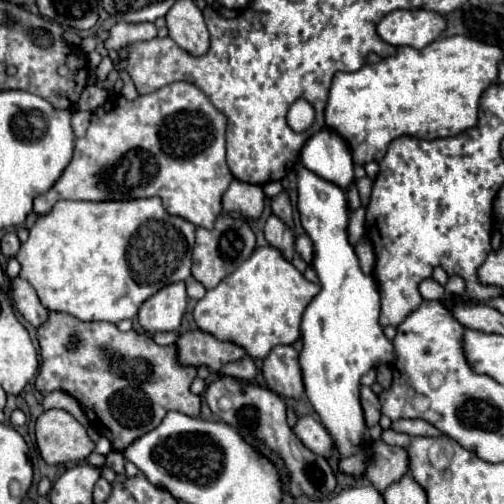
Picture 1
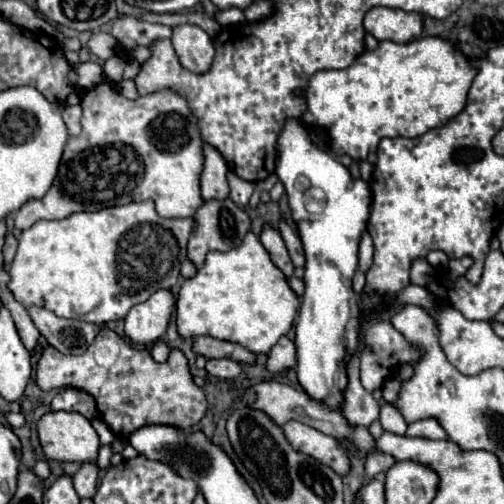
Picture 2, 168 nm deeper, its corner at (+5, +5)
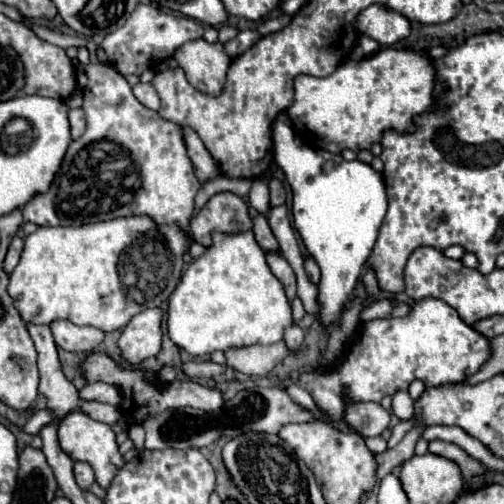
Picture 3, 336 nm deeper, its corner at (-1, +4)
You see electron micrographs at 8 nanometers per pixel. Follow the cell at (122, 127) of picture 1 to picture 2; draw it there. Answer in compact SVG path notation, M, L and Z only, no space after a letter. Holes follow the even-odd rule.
M100 82L82 96L80 106L84 110L82 132L78 136L68 138L58 166L58 176L46 196L40 200L26 202L16 212L16 228L26 230L38 220L60 220L76 212L96 212L108 206L124 206L130 202L144 200L154 200L156 212L162 218L194 216L194 212L202 204L202 138L198 122L180 94L172 90L162 90L156 94L142 96L138 100L128 100L120 94L116 84Z

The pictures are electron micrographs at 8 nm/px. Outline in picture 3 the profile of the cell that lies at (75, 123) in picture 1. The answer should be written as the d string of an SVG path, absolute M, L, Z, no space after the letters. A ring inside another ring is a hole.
M70 109L68 119L70 119L70 125L72 125L72 139L82 137L82 135L84 135L84 129L86 129L84 111L82 111L82 109Z

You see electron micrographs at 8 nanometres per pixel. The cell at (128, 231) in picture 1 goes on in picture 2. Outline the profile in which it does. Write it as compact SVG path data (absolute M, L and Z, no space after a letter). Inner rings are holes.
M152 200L104 208L100 212L78 212L64 220L40 220L24 230L18 240L18 252L8 272L8 288L26 308L42 306L62 318L94 324L124 320L132 306L146 302L156 290L170 290L178 284L180 264L188 258L186 242L192 226L194 218L160 218Z

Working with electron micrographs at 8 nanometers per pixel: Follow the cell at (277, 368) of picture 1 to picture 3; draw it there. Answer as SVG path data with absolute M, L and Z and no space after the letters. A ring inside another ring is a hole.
M298 325L288 327L286 333L284 333L284 343L286 343L286 347L288 347L290 351L300 349L300 345L304 343L304 333L302 333L302 329L300 329Z

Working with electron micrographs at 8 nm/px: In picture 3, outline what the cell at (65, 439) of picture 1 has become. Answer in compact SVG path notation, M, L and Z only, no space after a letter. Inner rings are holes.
M70 413L66 415L60 425L58 425L58 439L60 439L60 447L62 451L72 459L72 461L86 461L92 465L94 473L96 473L96 481L102 487L108 487L112 477L118 473L118 469L124 465L122 455L118 453L118 445L116 445L116 435L112 431L110 425L94 421L92 417L84 415L84 413Z

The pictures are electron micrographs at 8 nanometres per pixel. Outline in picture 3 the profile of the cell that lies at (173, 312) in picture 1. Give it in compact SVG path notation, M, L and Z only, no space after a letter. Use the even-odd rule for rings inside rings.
M152 307L130 319L124 327L118 347L124 359L132 365L140 363L146 357L158 355L162 345L162 309Z

